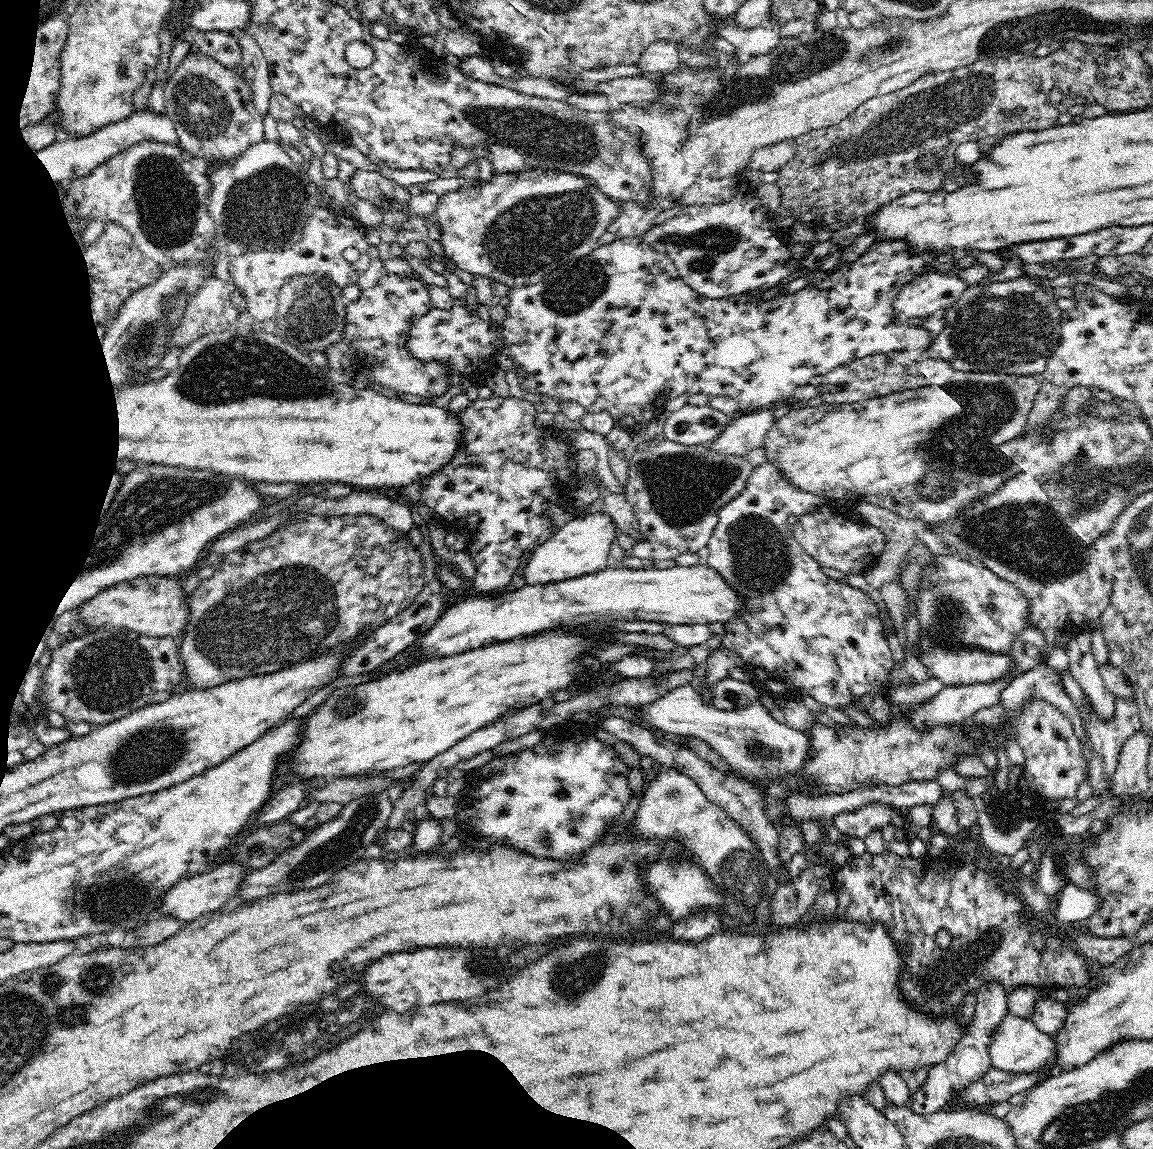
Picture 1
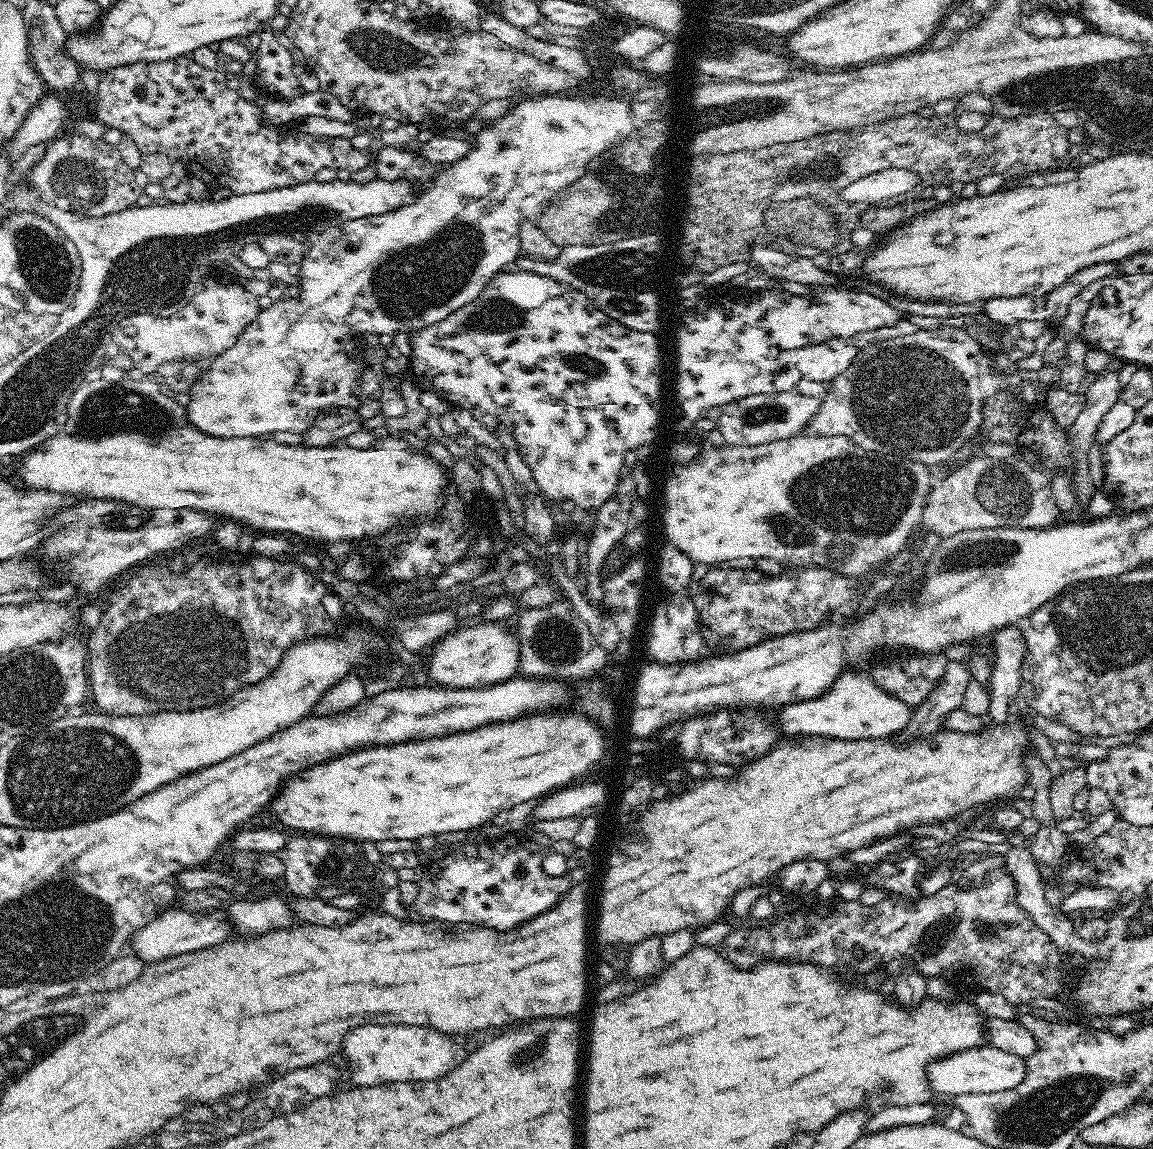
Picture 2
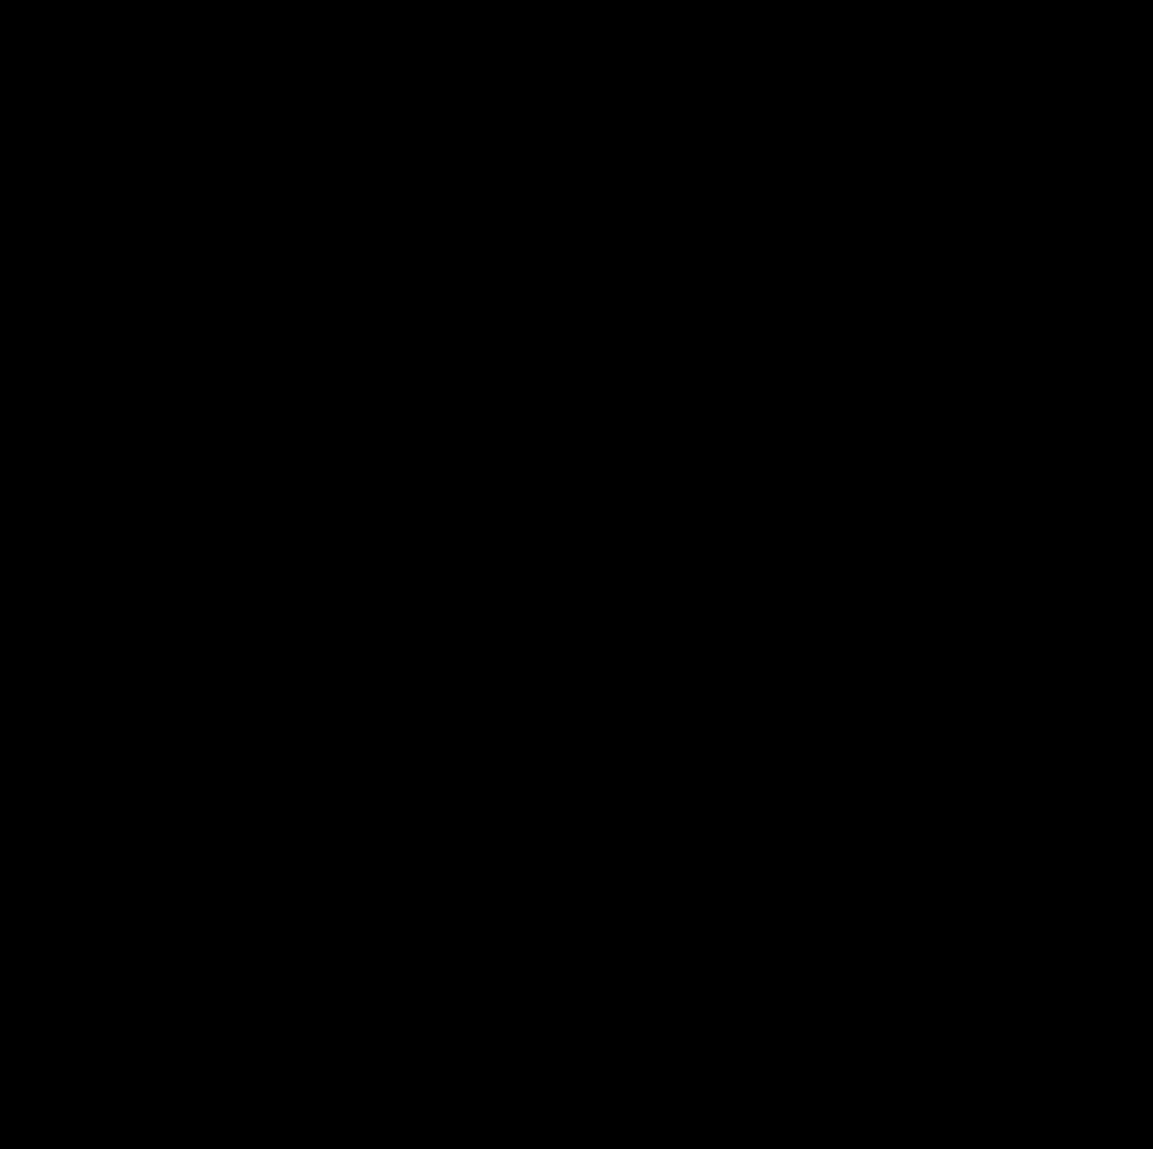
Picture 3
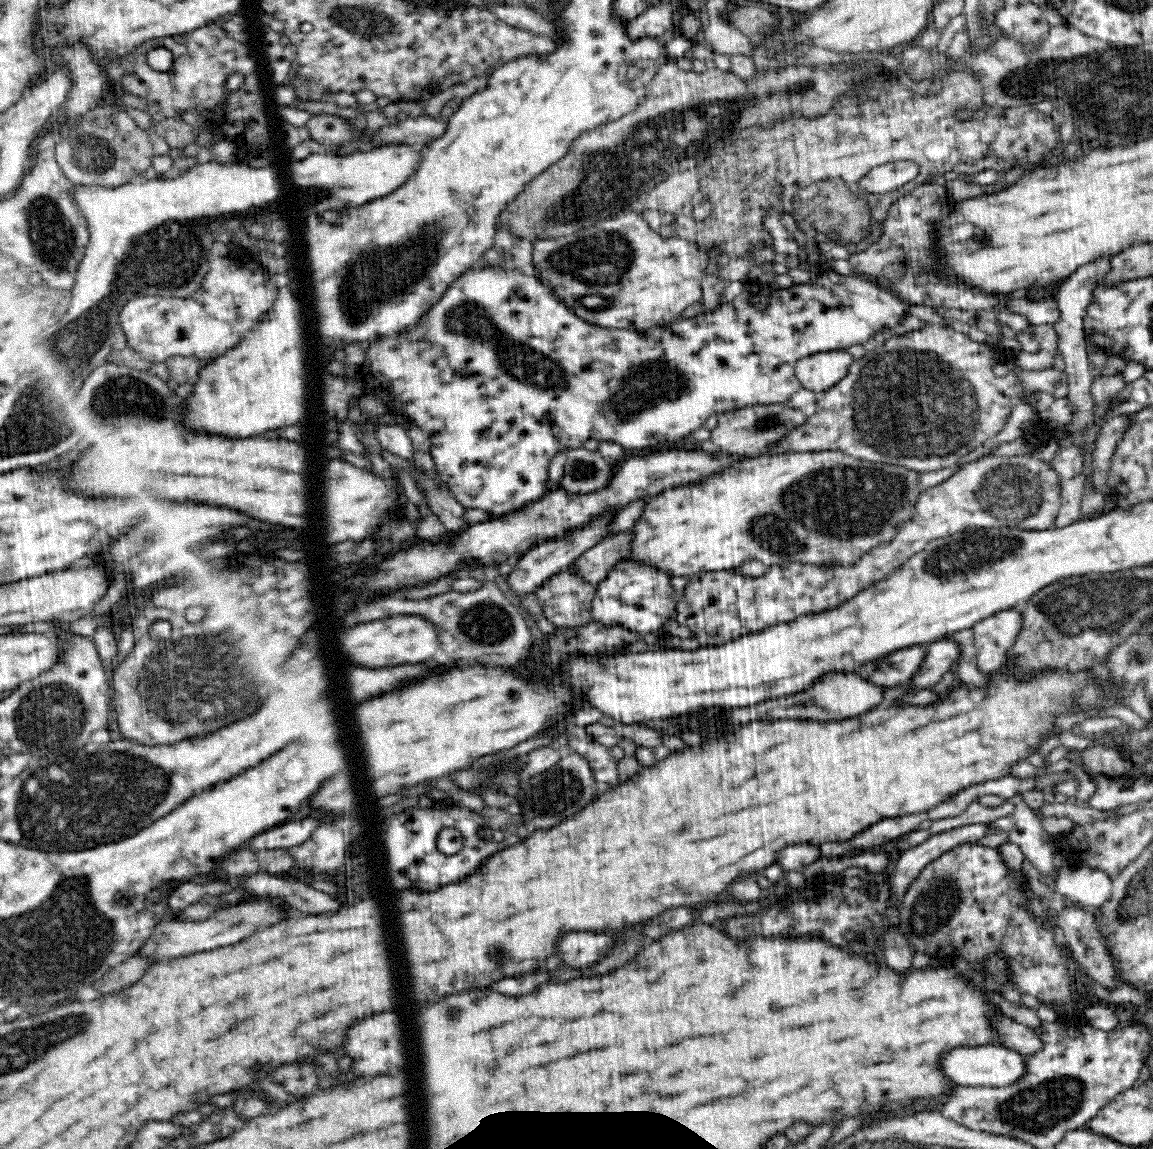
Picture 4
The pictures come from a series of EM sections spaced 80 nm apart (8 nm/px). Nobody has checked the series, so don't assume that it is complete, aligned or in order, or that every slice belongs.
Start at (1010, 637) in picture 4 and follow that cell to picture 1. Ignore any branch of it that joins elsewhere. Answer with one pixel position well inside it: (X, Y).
(1081, 663)

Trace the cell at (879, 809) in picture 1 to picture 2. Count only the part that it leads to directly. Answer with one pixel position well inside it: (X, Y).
(806, 876)

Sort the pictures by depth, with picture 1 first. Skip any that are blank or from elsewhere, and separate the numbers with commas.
1, 2, 4

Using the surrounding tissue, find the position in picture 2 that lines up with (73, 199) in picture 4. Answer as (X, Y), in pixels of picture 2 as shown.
(61, 225)

